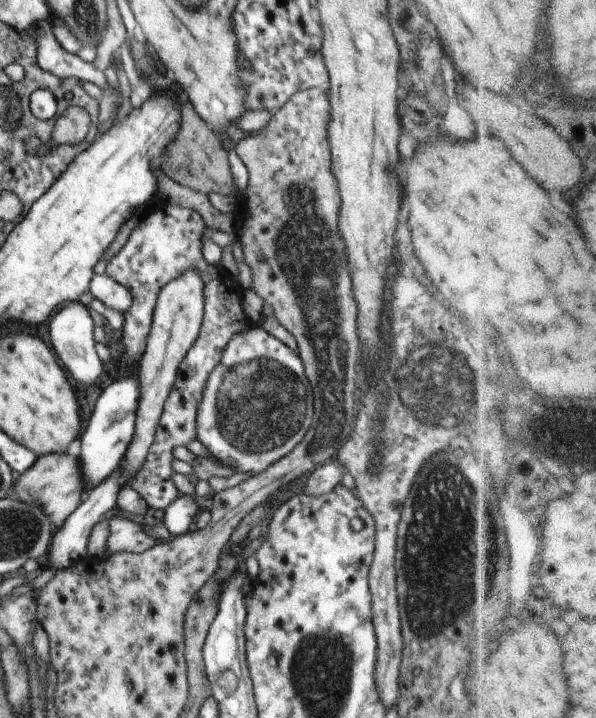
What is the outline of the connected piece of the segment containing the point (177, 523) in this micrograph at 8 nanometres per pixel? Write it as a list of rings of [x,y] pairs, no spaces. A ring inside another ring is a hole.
[[[190,495],[180,496],[172,501],[164,511],[164,520],[166,528],[169,530],[172,538],[184,535],[187,530],[193,529],[194,516],[202,509],[203,504],[198,499]]]

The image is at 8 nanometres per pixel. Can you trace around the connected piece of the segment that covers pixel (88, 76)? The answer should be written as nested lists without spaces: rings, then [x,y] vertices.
[[[49,19],[34,22],[32,26],[35,28],[33,37],[37,44],[37,64],[43,71],[61,79],[78,79],[82,83],[93,82],[102,90],[109,88],[102,71],[62,48],[52,32]]]

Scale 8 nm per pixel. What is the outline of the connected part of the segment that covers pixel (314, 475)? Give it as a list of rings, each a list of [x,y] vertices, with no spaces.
[[[334,458],[332,461],[311,472],[304,486],[304,493],[311,497],[319,497],[332,492],[341,484],[342,476],[347,470],[338,459]]]

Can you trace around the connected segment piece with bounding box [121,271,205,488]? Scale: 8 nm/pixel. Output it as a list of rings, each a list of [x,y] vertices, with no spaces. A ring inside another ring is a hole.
[[[186,271],[162,287],[149,332],[146,351],[138,363],[140,398],[136,411],[135,433],[124,458],[121,460],[122,488],[128,486],[137,472],[144,466],[150,446],[154,442],[165,402],[172,392],[179,366],[199,335],[205,309],[204,281],[198,271]]]

